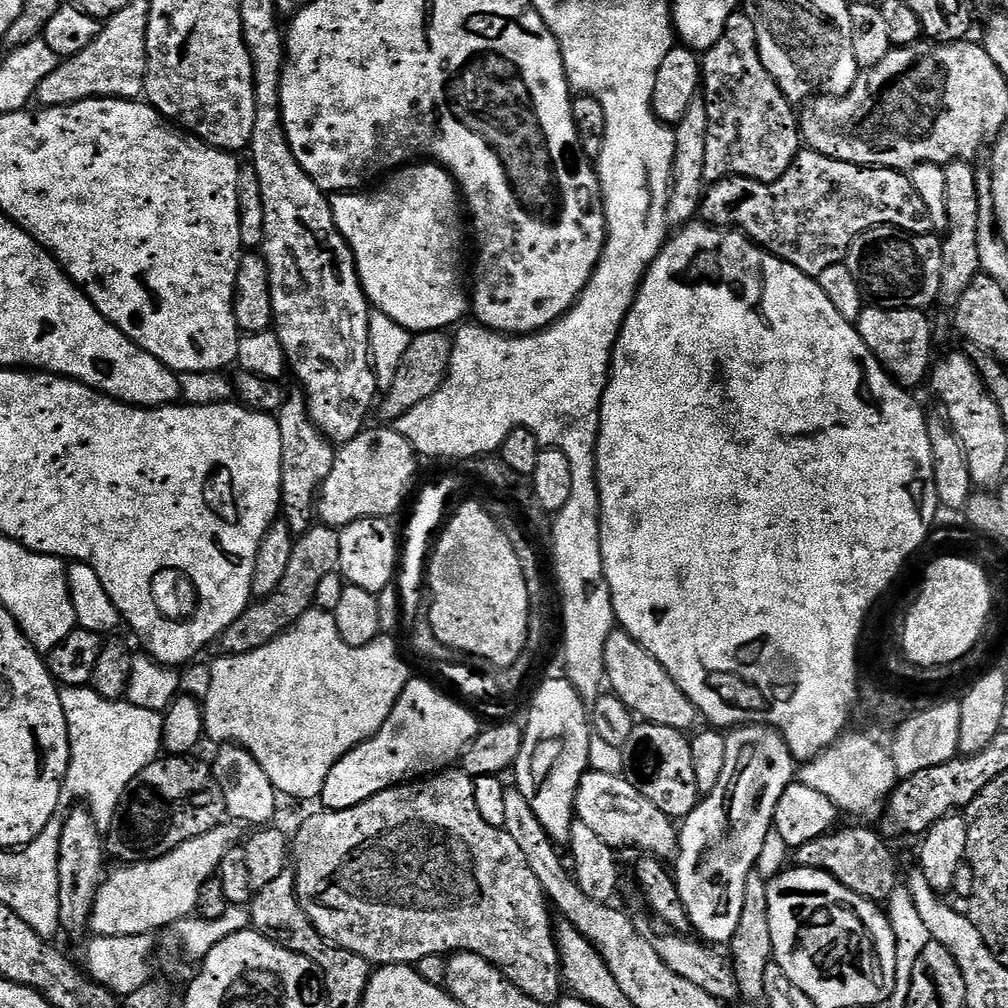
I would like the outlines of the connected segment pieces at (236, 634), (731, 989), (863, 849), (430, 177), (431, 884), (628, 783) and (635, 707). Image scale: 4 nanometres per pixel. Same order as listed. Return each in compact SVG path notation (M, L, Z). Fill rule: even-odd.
M317 523L306 532L301 532L296 536L296 545L290 554L290 562L286 569L286 575L282 577L282 582L278 588L269 596L257 599L237 620L232 623L227 630L216 639L215 651L222 656L237 656L238 654L250 654L250 650L258 650L262 646L269 644L274 638L278 638L288 628L293 628L316 604L318 585L322 583L322 578L326 574L337 571L340 567L340 534L337 529L329 528L326 524Z
M641 910L640 913L635 913L632 916L632 922L637 928L638 934L646 938L651 946L654 946L655 953L661 958L662 962L666 964L681 978L686 978L687 981L692 982L699 989L704 990L707 994L723 1002L730 1002L730 1000L741 999L740 991L738 990L738 982L736 975L732 969L731 963L727 959L724 960L719 956L715 947L709 946L707 943L701 942L699 939L691 938L692 940L684 940L685 938L679 932L666 930L665 925L657 922L647 911Z
M840 828L820 836L795 849L794 860L799 867L829 873L860 897L879 904L888 900L900 882L896 860L889 846L868 828Z
M412 162L397 167L389 176L392 177L373 192L357 190L333 195L334 222L354 254L360 284L375 311L394 318L398 326L407 328L413 334L451 329L470 312L470 296L465 281L464 284L460 281L464 232L460 229L462 197L456 179L447 168L435 162Z
M445 770L429 775L427 778L417 778L411 782L397 784L395 788L387 788L384 792L374 794L366 802L346 810L319 810L294 836L294 871L296 874L296 897L310 922L318 930L323 940L337 948L345 948L362 958L366 958L373 966L385 964L406 964L414 966L422 958L431 956L447 957L458 952L473 952L486 962L490 962L508 979L518 986L530 998L534 998L541 1006L555 1005L562 996L562 981L560 978L560 955L556 949L554 935L554 916L550 911L550 901L544 895L542 885L535 877L534 871L526 856L510 834L503 828L490 826L478 814L478 802L474 802L475 779L462 770Z
M591 770L585 772L576 791L574 816L579 823L590 826L590 830L594 830L594 834L598 834L602 842L612 845L613 849L641 848L641 853L657 858L677 855L678 828L673 817L662 814L662 810L658 810L658 806L646 799L633 786L632 781L623 775L602 774Z
M614 630L610 638L606 638L604 675L610 688L612 684L611 691L619 700L626 702L633 717L649 724L670 726L682 733L687 733L688 728L697 727L698 713L694 702L690 702L690 698L678 690L674 678L670 678L660 663L628 632Z

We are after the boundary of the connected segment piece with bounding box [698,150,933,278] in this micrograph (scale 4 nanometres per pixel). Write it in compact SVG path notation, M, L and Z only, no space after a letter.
M811 150L800 151L790 170L769 184L745 176L727 176L707 185L700 200L698 216L703 223L711 224L713 228L743 232L765 252L813 278L819 278L826 266L845 263L854 238L871 228L901 228L903 232L913 232L916 236L926 236L933 231L926 202L922 202L914 190L911 175L895 168L874 168L842 162Z

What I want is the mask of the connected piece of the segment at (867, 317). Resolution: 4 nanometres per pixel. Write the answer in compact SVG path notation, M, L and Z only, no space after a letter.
M865 307L856 329L874 358L901 388L916 390L920 383L927 381L934 363L932 356L932 324L919 308Z

